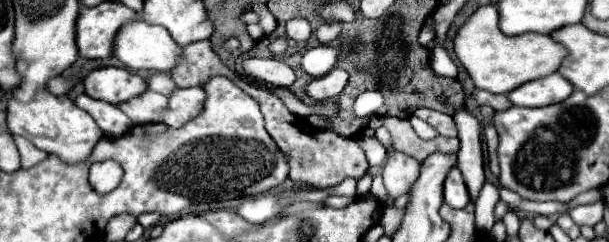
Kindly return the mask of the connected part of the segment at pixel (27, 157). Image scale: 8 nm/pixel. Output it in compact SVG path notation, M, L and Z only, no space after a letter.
M18 137L16 145L18 145L20 157L22 157L22 169L30 169L32 165L36 165L48 157L44 151L32 147L32 143L28 143L28 139L24 139L24 137Z

